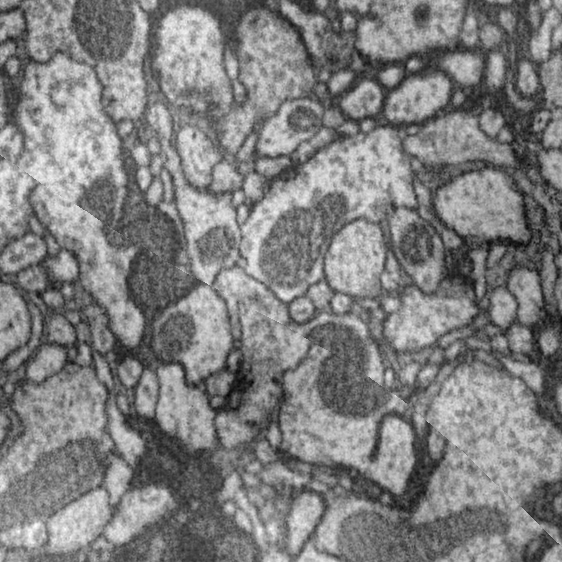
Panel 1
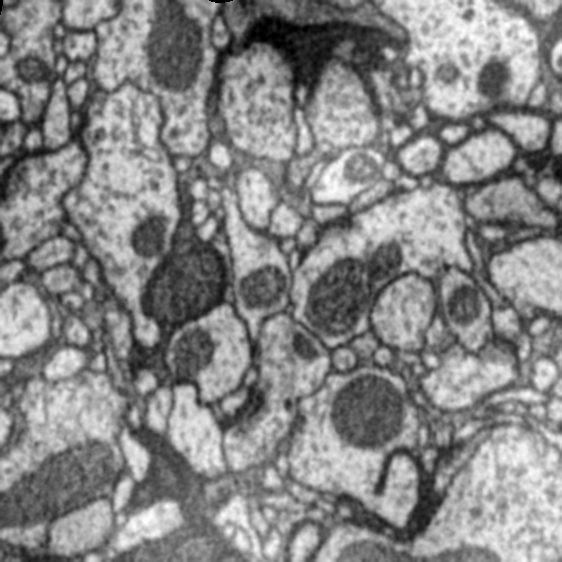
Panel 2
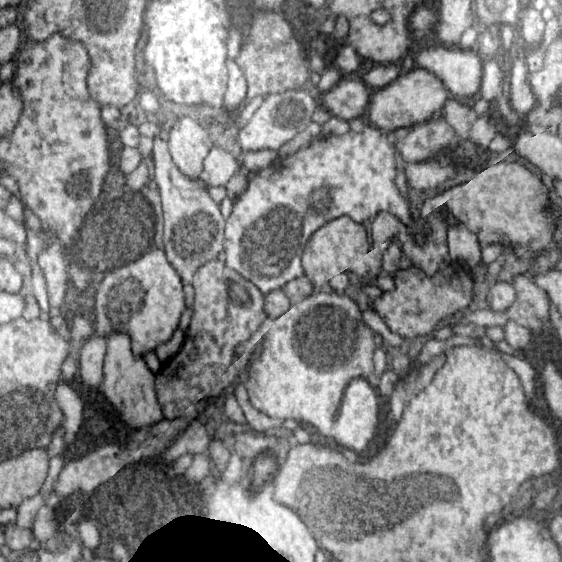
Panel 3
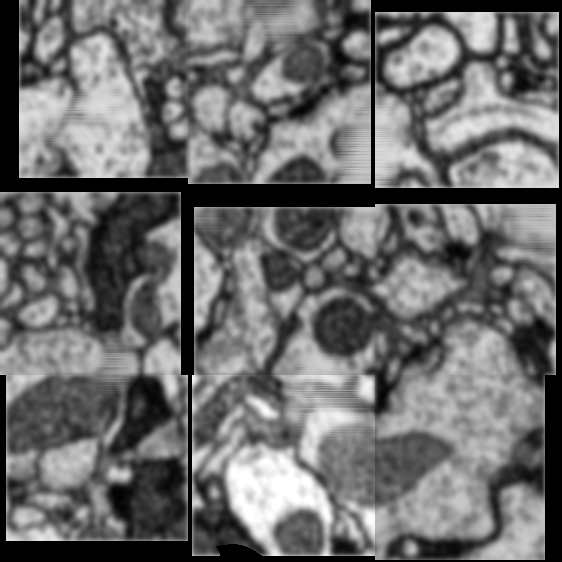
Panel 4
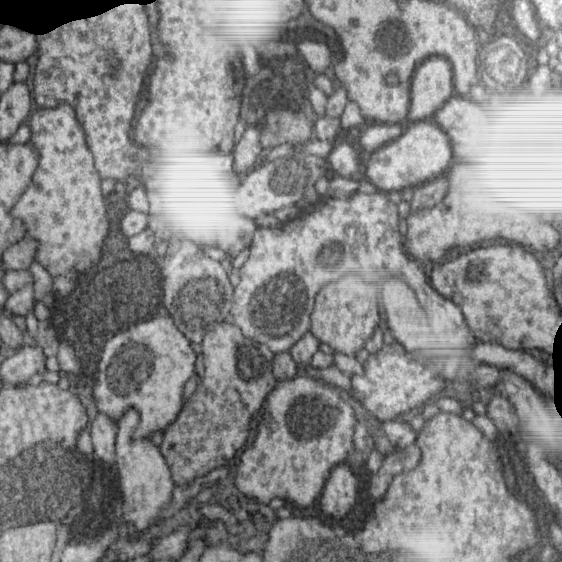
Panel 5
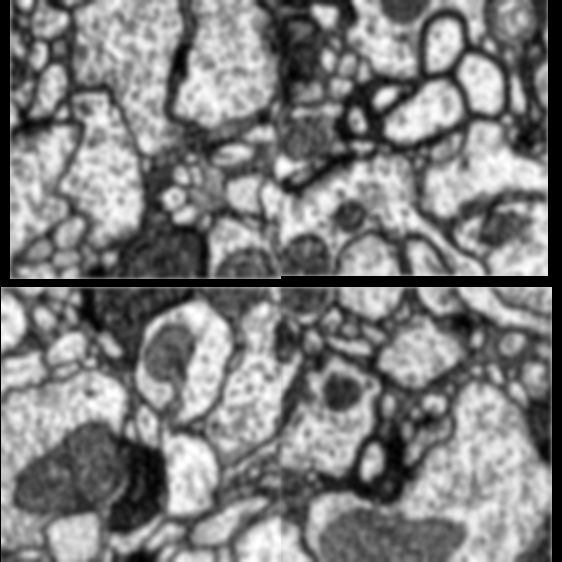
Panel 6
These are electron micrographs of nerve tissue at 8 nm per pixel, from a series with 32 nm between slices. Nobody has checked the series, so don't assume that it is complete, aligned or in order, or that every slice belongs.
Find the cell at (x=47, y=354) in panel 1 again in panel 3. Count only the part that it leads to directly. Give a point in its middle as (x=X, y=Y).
(x=4, y=308)

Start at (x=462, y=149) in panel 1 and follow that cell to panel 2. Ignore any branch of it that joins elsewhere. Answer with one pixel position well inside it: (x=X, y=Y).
(x=507, y=200)

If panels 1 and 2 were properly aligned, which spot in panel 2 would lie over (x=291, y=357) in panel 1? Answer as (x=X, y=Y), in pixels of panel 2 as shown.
(x=306, y=383)

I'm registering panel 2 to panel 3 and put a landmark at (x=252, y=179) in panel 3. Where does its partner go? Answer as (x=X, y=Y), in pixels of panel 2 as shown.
(x=321, y=234)

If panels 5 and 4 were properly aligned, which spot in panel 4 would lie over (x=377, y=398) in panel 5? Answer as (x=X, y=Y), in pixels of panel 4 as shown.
(x=395, y=302)

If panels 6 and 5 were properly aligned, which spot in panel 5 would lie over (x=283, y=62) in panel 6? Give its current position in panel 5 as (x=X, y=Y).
(x=271, y=98)

